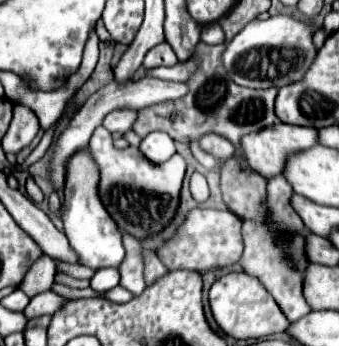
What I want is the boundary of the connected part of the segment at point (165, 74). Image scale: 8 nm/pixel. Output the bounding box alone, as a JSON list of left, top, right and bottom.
[147,59,195,81]

